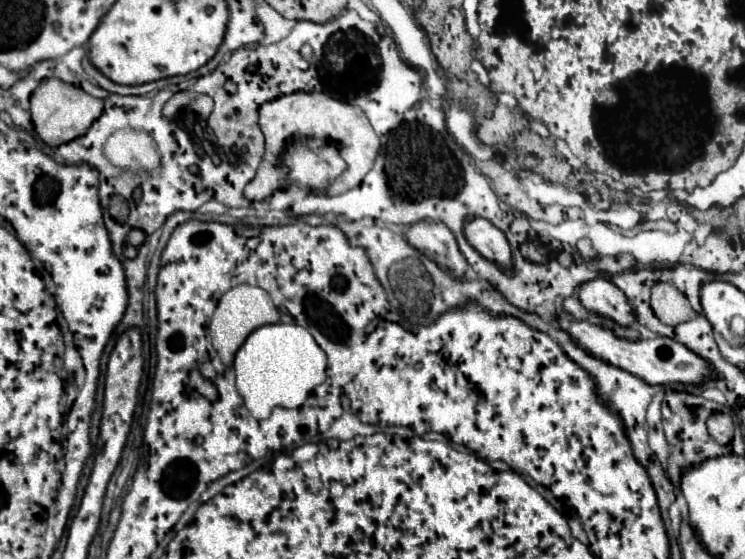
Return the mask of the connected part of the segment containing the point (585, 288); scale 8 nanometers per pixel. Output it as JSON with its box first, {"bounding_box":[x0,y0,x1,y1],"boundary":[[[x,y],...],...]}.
{"bounding_box":[576,276,634,326],"boundary":[[[602,276],[580,284],[576,296],[588,310],[600,316],[608,316],[620,326],[628,326],[634,322],[634,312],[624,292]]]}

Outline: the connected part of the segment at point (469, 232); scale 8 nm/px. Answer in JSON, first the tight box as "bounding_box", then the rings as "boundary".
{"bounding_box":[464,218,512,268],"boundary":[[[472,218],[464,224],[466,240],[488,260],[496,262],[502,268],[512,264],[512,250],[508,246],[506,236],[488,220]]]}

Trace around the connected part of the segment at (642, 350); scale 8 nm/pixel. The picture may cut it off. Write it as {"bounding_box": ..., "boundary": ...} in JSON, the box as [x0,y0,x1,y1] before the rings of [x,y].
{"bounding_box":[556,312,710,384],"boundary":[[[558,312],[556,322],[558,326],[588,354],[592,354],[594,358],[600,358],[612,366],[618,366],[638,378],[642,378],[648,384],[700,384],[704,378],[710,376],[710,366],[706,360],[702,360],[700,356],[696,356],[694,352],[690,352],[686,346],[682,346],[680,342],[672,340],[672,338],[664,338],[664,336],[656,336],[650,340],[630,340],[630,338],[620,338],[614,334],[614,330],[592,324],[588,320],[566,320],[564,316],[568,316],[566,312]]]}

